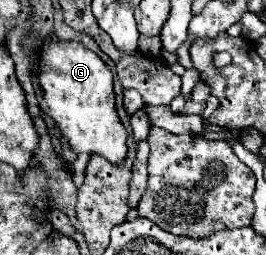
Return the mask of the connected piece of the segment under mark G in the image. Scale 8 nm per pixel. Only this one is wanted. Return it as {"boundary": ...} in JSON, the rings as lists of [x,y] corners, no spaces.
{"boundary":[[[50,42],[48,46],[44,46],[40,56],[38,78],[46,104],[46,116],[54,120],[54,126],[60,130],[70,150],[78,156],[104,156],[114,166],[124,164],[128,152],[128,132],[122,126],[114,106],[110,68],[98,56],[94,56],[94,52],[86,50],[78,42]]]}

